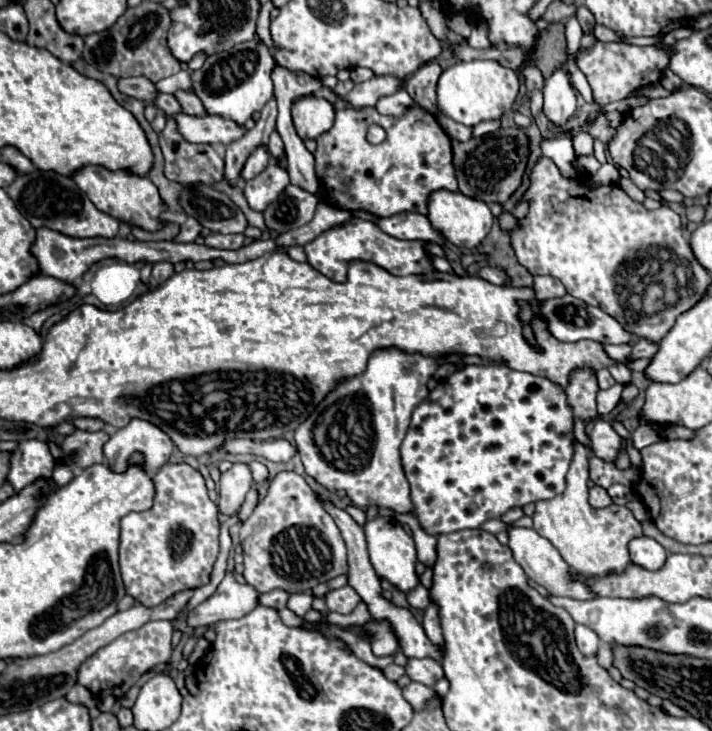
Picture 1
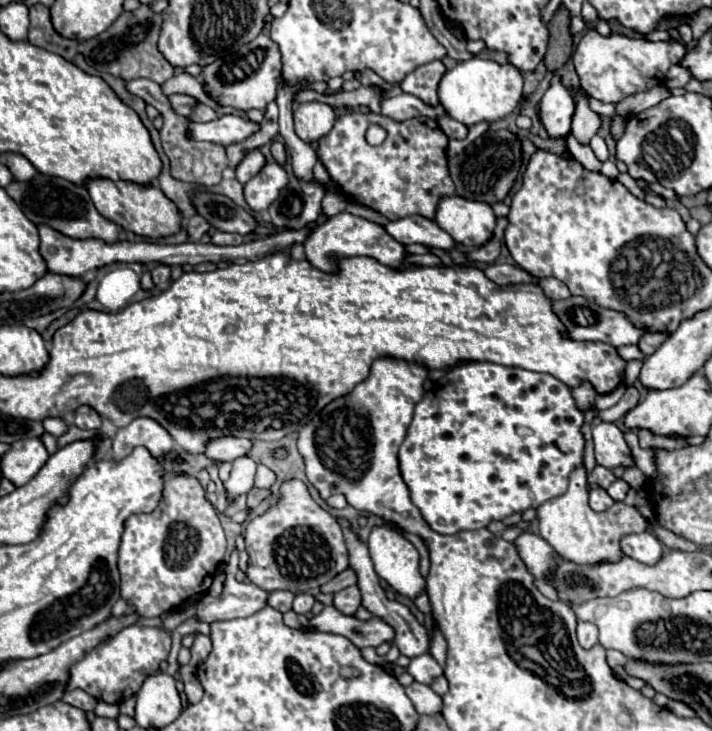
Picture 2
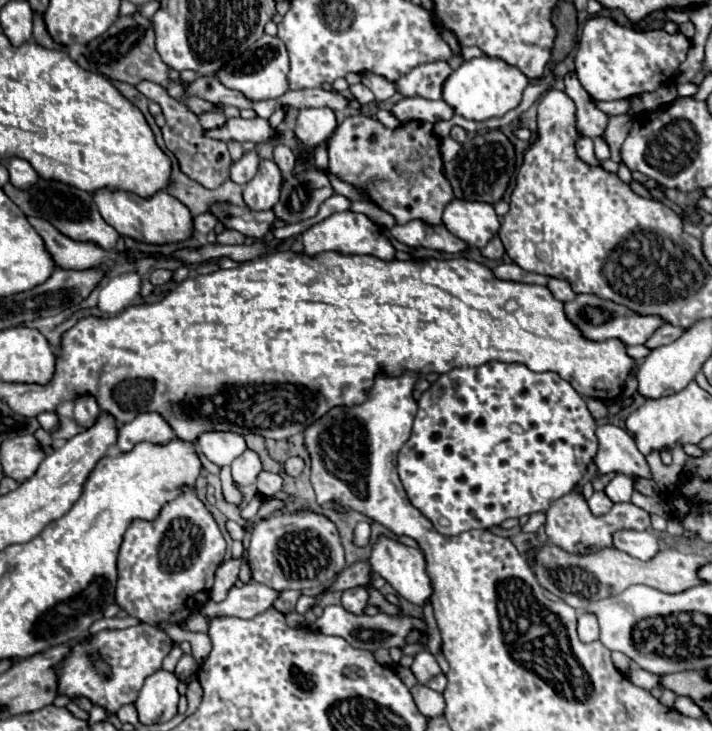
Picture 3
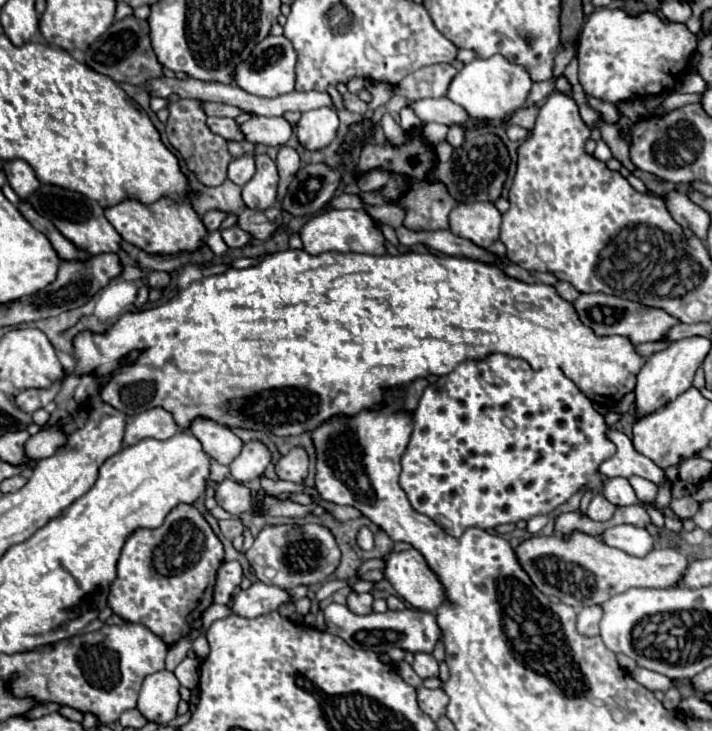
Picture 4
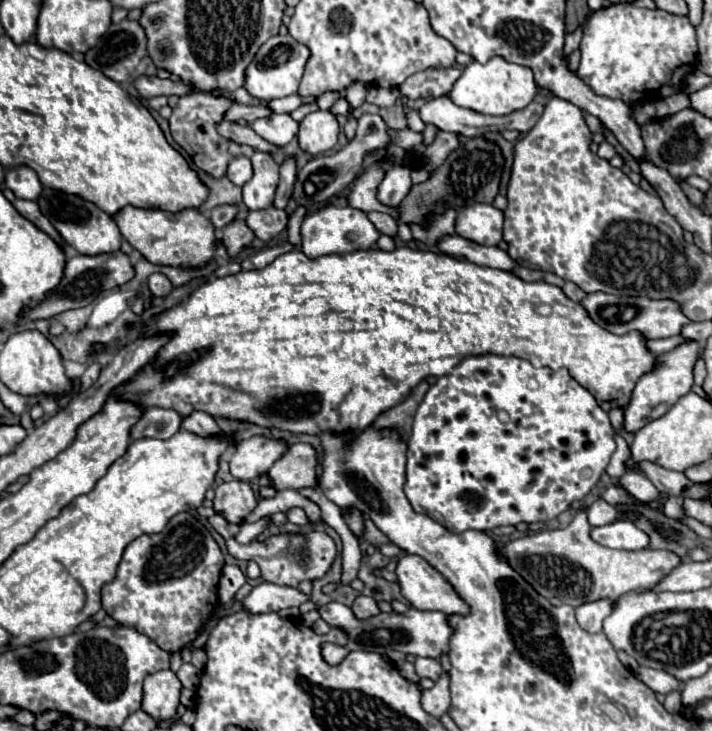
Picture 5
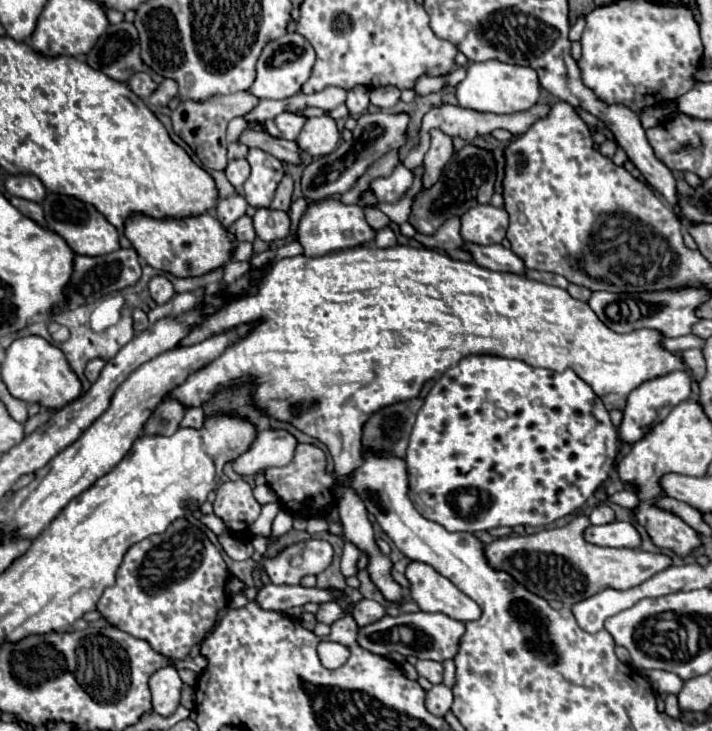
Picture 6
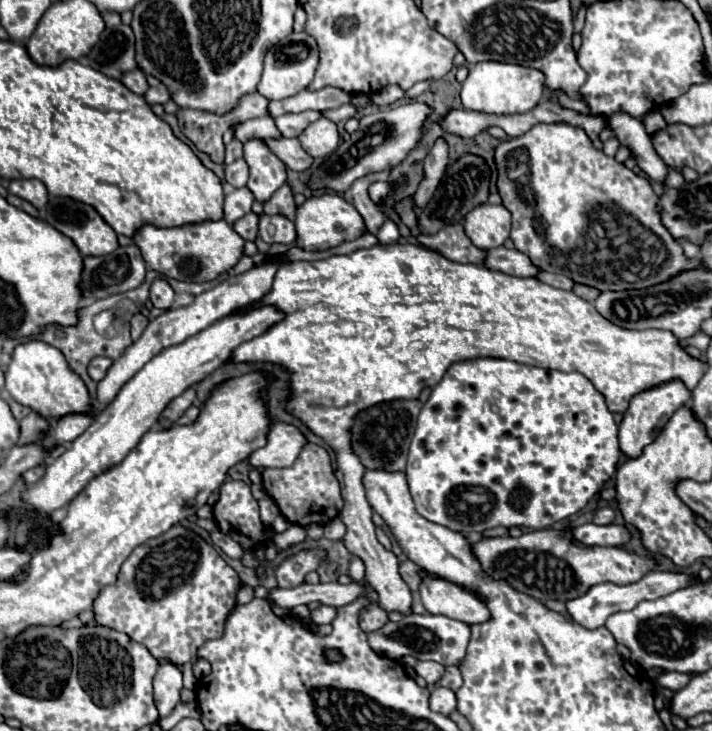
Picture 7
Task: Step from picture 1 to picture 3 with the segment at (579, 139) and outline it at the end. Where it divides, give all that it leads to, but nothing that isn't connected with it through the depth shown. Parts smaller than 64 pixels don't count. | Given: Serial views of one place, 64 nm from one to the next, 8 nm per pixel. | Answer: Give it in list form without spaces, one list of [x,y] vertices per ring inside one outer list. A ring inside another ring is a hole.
[[[574,72],[568,74],[564,78],[564,82],[566,82],[566,94],[576,104],[576,130],[578,130],[578,134],[586,136],[586,138],[602,136],[604,128],[608,124],[608,116],[596,108],[594,100],[582,88],[582,84],[578,82]]]

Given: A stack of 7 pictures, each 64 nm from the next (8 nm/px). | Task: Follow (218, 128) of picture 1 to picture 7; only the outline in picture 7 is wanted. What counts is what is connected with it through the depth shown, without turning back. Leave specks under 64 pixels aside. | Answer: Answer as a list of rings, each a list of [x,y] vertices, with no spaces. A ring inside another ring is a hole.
[[[308,110],[308,112],[300,112],[300,114],[282,114],[274,122],[284,138],[296,138],[316,118],[320,118],[320,112]]]

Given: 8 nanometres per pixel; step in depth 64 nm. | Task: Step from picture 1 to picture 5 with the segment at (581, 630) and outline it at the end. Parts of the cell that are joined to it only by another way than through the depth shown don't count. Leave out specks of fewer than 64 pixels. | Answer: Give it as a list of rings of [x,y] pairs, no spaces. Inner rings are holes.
[[[596,600],[590,604],[582,604],[576,608],[576,618],[582,630],[586,632],[602,632],[602,620],[610,614],[612,600]]]

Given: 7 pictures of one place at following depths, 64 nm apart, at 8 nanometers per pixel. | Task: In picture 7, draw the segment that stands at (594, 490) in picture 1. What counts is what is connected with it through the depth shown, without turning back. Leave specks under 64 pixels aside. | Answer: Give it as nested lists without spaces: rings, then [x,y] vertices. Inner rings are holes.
[[[602,506],[594,514],[594,524],[612,524],[614,522],[614,510],[610,506]]]

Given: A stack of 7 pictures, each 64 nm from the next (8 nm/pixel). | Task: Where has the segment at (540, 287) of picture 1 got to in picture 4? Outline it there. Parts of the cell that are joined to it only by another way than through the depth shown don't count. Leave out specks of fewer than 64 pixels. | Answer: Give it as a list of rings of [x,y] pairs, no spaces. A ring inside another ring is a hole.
[[[556,282],[554,288],[556,288],[556,292],[558,292],[564,300],[568,300],[568,302],[574,302],[574,300],[580,296],[580,292],[578,292],[570,282]]]

